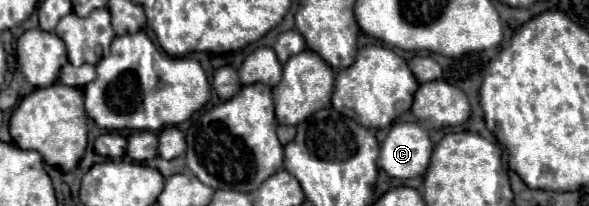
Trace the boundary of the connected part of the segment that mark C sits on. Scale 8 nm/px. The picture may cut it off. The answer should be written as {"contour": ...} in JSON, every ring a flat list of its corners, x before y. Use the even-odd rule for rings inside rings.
{"contour":[[396,123,380,145,378,165,396,179,424,175,432,155,428,133,418,123]]}

